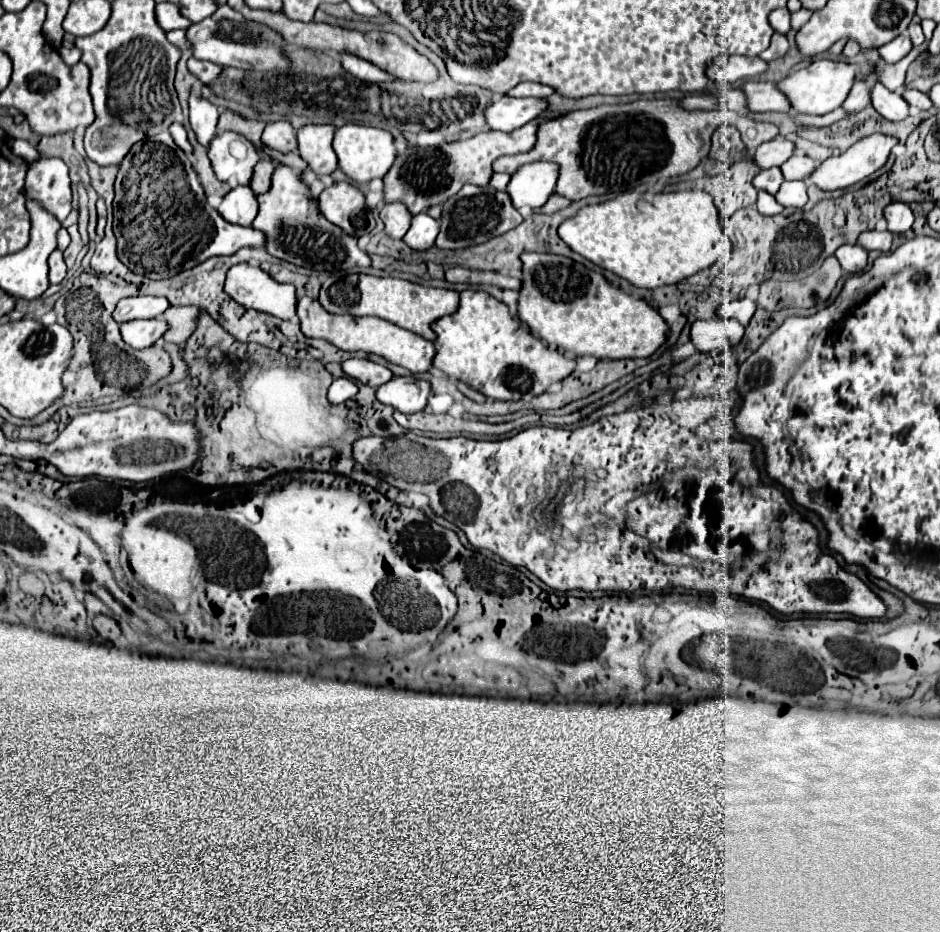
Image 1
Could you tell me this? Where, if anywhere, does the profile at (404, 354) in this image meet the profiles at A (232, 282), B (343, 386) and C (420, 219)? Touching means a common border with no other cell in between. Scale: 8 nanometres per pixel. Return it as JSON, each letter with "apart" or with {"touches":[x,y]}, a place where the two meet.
{"A":{"touches":[295,308]},"B":"apart","C":"apart"}

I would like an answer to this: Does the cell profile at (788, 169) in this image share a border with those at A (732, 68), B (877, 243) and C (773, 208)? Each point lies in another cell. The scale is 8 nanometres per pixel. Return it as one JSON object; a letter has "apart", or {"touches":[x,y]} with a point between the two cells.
{"A":"apart","B":"apart","C":"apart"}

